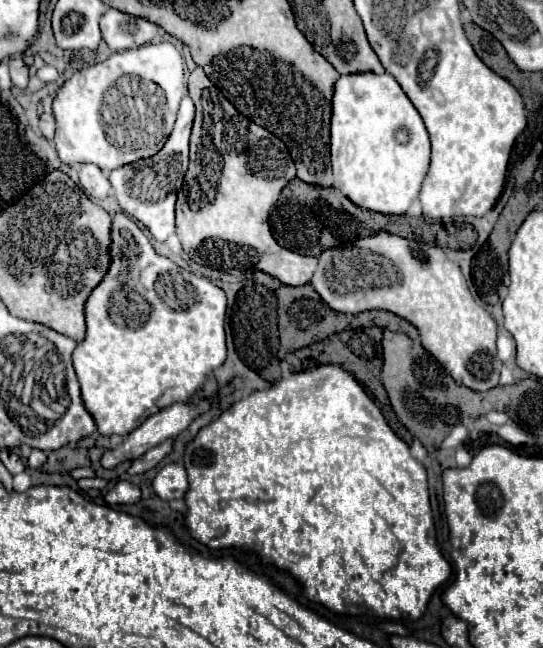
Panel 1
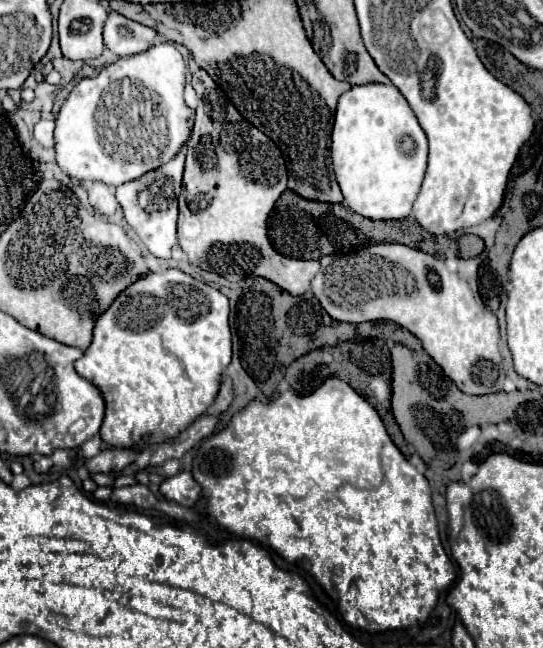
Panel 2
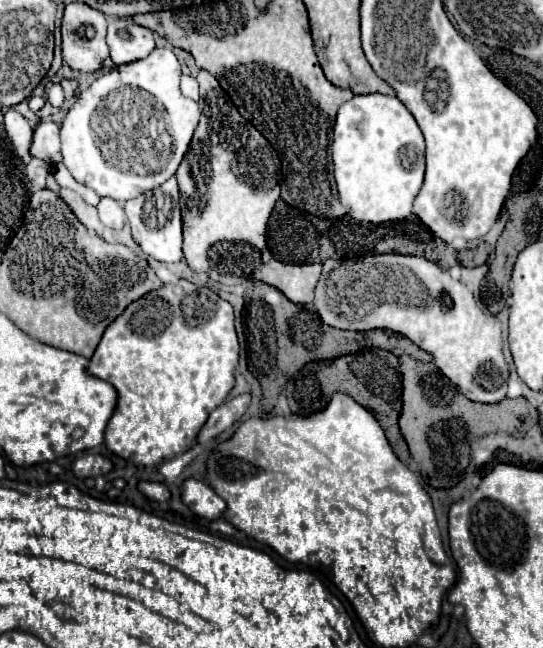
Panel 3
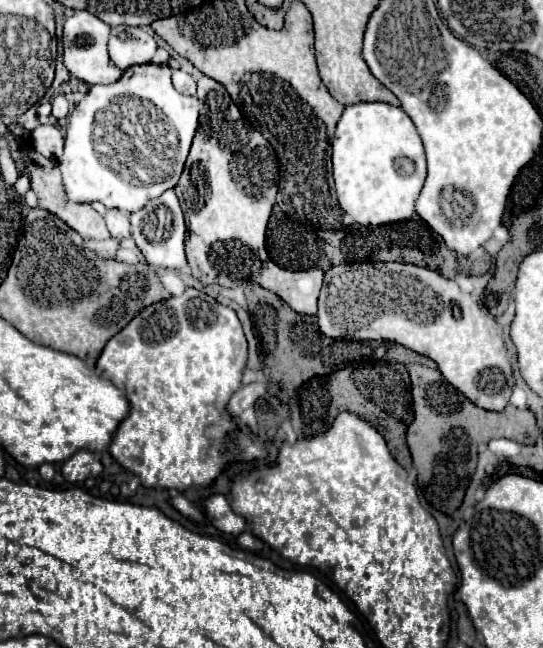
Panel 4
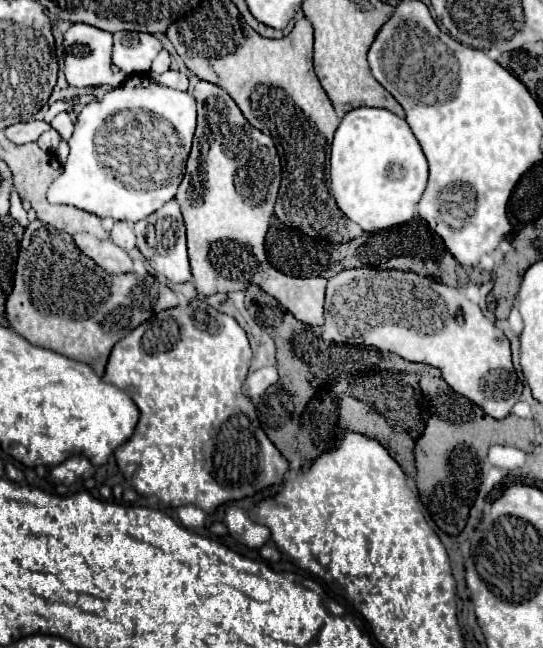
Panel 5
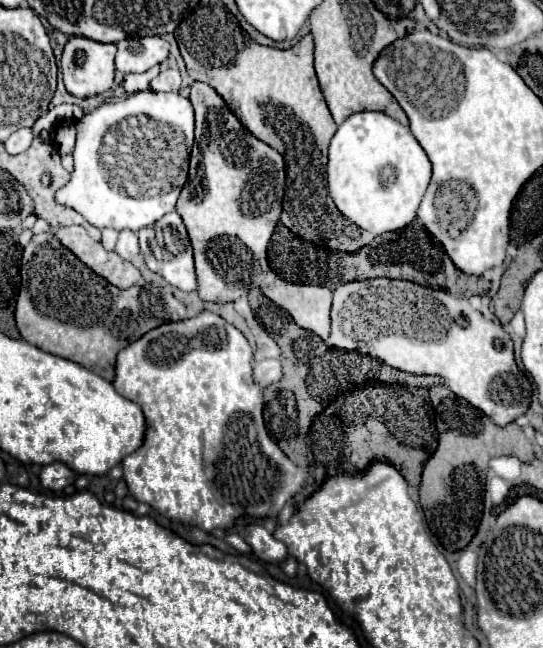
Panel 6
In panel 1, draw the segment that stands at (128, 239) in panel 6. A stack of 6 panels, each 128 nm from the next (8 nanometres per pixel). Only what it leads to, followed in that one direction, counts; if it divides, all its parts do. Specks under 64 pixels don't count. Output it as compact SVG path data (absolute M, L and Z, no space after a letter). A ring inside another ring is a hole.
M82 164L80 166L80 184L82 184L82 190L90 196L90 198L106 198L108 194L112 194L112 188L110 188L110 182L108 178L104 176L104 172L96 166L96 164Z

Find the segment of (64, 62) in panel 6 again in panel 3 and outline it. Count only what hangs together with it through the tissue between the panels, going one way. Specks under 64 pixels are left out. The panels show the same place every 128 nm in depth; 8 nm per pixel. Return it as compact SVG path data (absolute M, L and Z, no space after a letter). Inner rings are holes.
M84 2L66 4L62 18L62 54L64 54L64 62L68 62L68 66L74 70L82 70L82 72L100 70L104 60L108 58L106 14L90 8Z

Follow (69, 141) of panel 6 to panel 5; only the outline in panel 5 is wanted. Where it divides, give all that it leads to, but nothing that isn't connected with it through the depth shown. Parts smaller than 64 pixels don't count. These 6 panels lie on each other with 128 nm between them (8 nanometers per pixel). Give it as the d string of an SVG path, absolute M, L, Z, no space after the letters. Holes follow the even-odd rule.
M62 112L62 114L58 114L54 120L52 120L52 126L60 132L60 136L62 138L70 138L70 134L72 134L72 130L74 130L74 124L72 124L72 120L70 120L70 116L68 116L68 112Z

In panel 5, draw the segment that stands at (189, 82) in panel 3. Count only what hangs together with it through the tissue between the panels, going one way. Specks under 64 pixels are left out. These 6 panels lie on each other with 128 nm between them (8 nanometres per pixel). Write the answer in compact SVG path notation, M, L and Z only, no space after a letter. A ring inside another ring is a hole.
M168 70L166 74L154 74L154 72L148 72L156 82L168 86L168 88L174 88L174 90L188 90L188 76L182 74L180 70Z

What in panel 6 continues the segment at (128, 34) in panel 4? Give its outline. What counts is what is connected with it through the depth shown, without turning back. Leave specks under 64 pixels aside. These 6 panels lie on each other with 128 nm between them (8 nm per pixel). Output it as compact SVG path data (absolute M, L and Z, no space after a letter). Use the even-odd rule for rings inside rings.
M160 36L124 38L116 46L116 70L122 74L148 72L154 64L164 62L170 50L170 44Z

